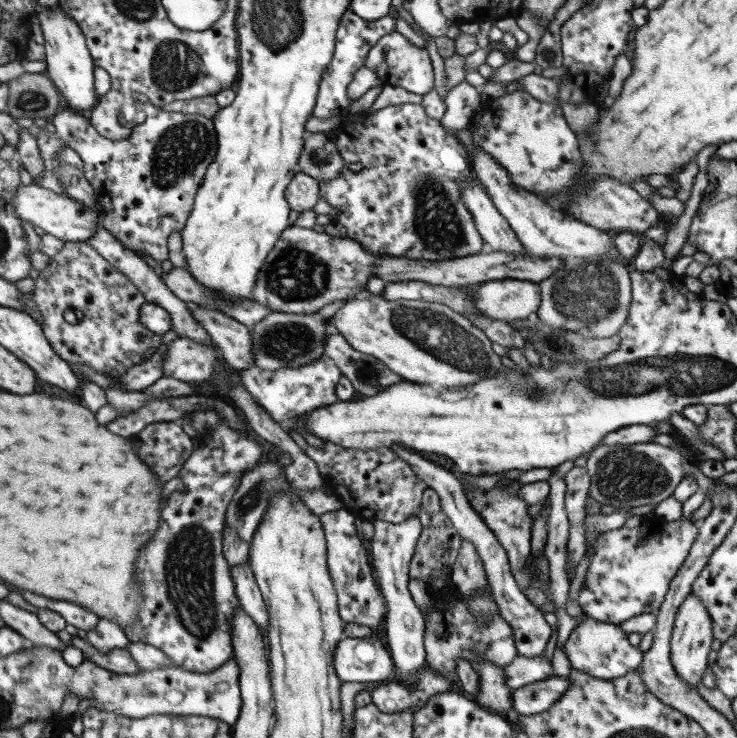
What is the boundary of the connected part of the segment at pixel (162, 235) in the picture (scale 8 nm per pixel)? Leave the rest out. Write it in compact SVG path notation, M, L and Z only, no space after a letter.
M145 99L140 101L139 106L144 120L131 129L132 133L128 137L120 140L97 137L88 112L76 113L63 108L49 118L49 122L54 125L54 132L64 145L78 153L84 162L83 173L87 181L98 192L98 196L102 196L101 200L105 202L104 214L101 216L104 228L128 249L162 262L169 258L168 237L174 231L182 232L193 209L196 193L203 183L207 166L212 164L216 156L217 133L213 120L208 117L166 112Z

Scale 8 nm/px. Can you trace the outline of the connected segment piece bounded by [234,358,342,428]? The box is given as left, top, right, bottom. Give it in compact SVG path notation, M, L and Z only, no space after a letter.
M320 358L312 364L300 368L280 368L279 370L263 370L258 366L248 370L234 371L241 386L252 394L259 406L264 407L270 417L283 428L292 428L298 415L307 413L318 407L335 404L335 389L340 380L341 371L331 360Z

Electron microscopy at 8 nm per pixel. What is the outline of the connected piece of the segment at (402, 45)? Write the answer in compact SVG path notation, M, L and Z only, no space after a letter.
M396 29L390 34L384 35L369 50L365 65L371 68L381 79L381 84L390 86L401 86L404 90L414 94L428 94L435 85L435 72L431 61L432 55L424 47L419 47L406 40Z

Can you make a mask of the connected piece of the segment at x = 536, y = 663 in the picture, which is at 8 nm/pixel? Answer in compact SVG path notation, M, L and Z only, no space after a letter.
M517 656L504 667L504 684L512 691L553 676L552 662L545 656Z

